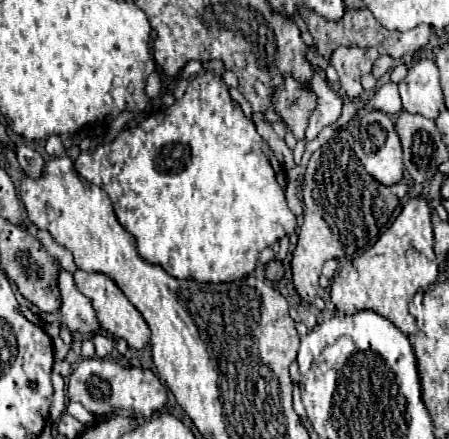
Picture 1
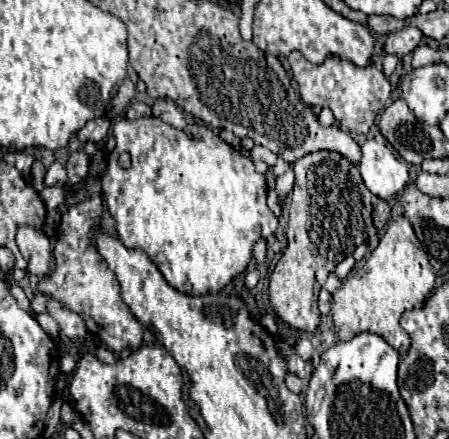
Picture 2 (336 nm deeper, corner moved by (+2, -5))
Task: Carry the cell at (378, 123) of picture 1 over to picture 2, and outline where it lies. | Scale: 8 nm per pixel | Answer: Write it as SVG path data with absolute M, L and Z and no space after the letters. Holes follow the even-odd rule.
M366 139L358 163L366 187L380 199L392 199L408 183L408 163L398 159L386 143Z

